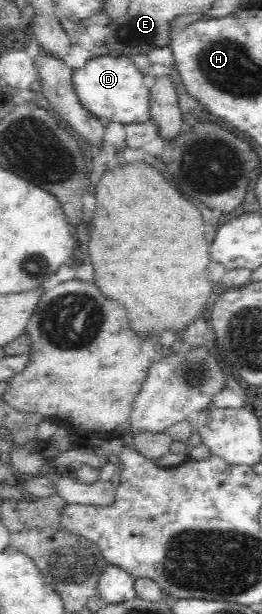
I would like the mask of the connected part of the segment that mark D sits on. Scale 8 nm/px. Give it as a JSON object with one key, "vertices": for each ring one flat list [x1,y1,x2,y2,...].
{"vertices":[[100,55,89,59,81,69,73,71,72,80,77,98,89,112,103,123,143,123,149,119,150,91,143,84,142,71,131,59,121,55]]}

